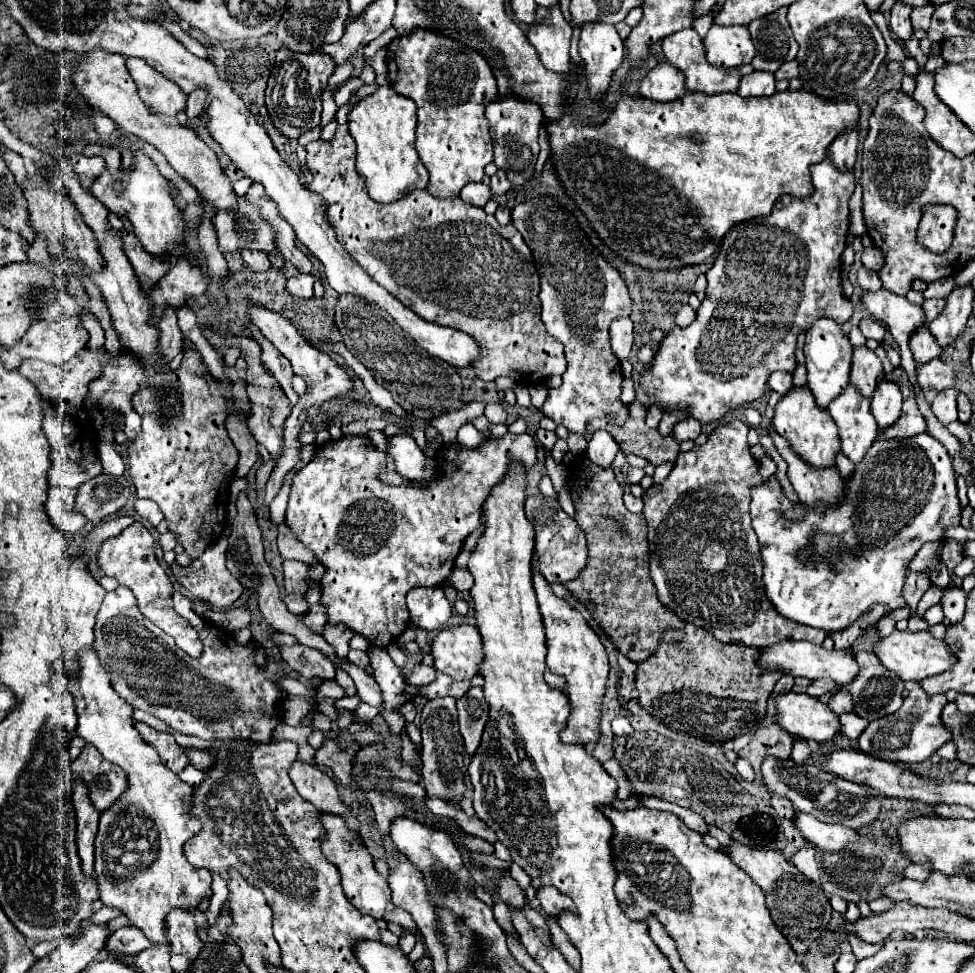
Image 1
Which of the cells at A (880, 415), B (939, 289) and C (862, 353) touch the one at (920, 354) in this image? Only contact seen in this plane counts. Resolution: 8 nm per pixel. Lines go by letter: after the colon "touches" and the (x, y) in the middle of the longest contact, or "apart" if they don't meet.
A: apart
B: apart
C: apart

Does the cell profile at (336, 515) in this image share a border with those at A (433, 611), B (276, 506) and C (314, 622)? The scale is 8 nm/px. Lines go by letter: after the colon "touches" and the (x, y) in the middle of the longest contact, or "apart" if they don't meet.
A: touches (408, 593)
B: touches (288, 495)
C: touches (325, 608)

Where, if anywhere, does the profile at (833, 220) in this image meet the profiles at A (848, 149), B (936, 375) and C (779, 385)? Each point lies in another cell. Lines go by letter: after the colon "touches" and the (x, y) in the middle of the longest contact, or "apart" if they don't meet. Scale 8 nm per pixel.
A: touches (837, 167)
B: apart
C: touches (773, 373)

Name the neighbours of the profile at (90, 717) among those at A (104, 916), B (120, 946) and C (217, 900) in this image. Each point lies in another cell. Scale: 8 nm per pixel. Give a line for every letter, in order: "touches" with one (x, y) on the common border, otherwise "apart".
A: touches (114, 908)
B: touches (143, 933)
C: touches (210, 884)

